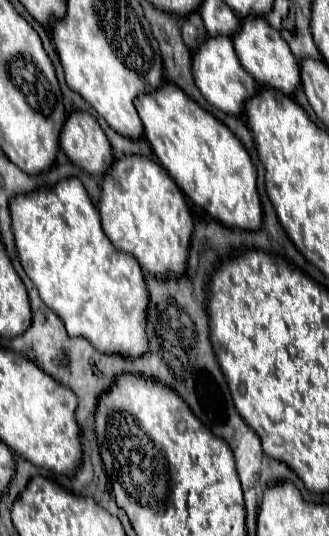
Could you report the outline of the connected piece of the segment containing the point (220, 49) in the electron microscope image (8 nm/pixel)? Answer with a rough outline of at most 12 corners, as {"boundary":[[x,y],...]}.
{"boundary":[[207,36],[191,70],[203,98],[239,116],[257,82],[227,36]]}

